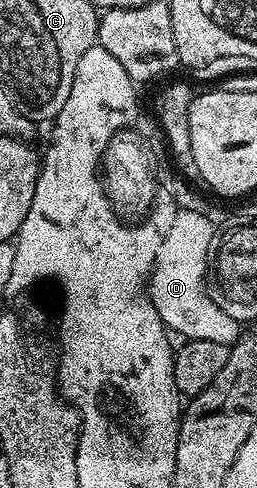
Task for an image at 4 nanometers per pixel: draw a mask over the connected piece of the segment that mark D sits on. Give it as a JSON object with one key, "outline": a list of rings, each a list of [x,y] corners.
{"outline":[[[179,208],[178,214],[172,219],[172,227],[168,227],[168,235],[160,243],[160,251],[154,260],[153,270],[148,278],[148,296],[156,307],[160,319],[166,324],[167,330],[179,333],[179,338],[208,339],[212,343],[233,345],[240,336],[240,323],[232,319],[232,315],[224,315],[216,303],[206,293],[206,264],[208,263],[208,247],[216,232],[215,222],[210,222],[198,209]]]}

